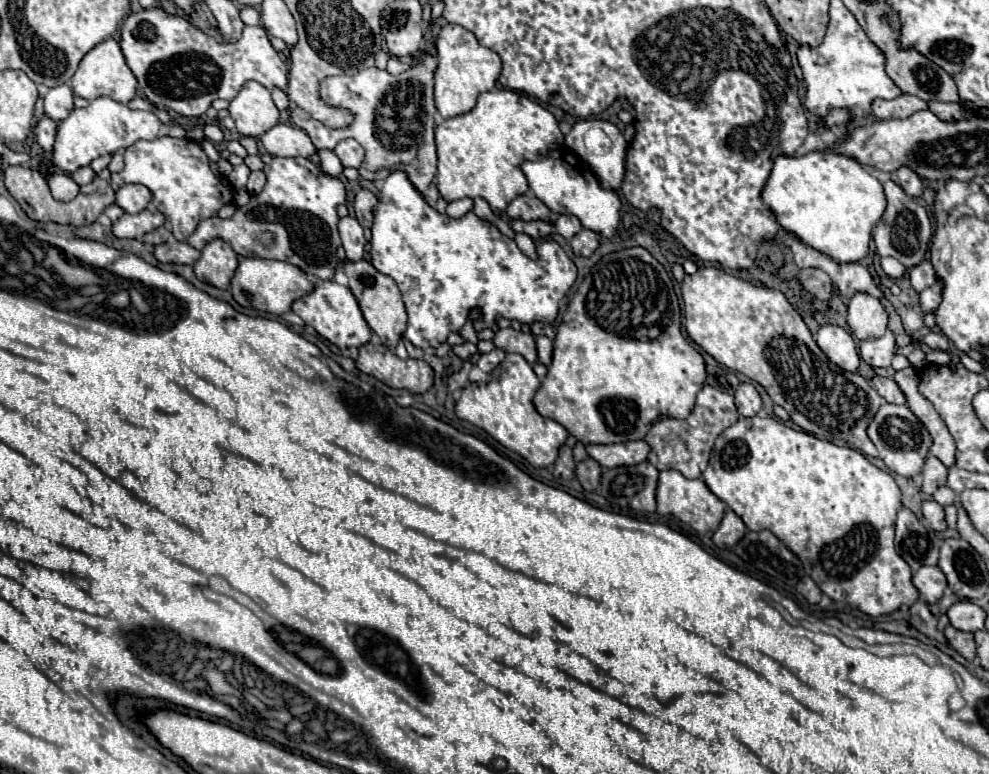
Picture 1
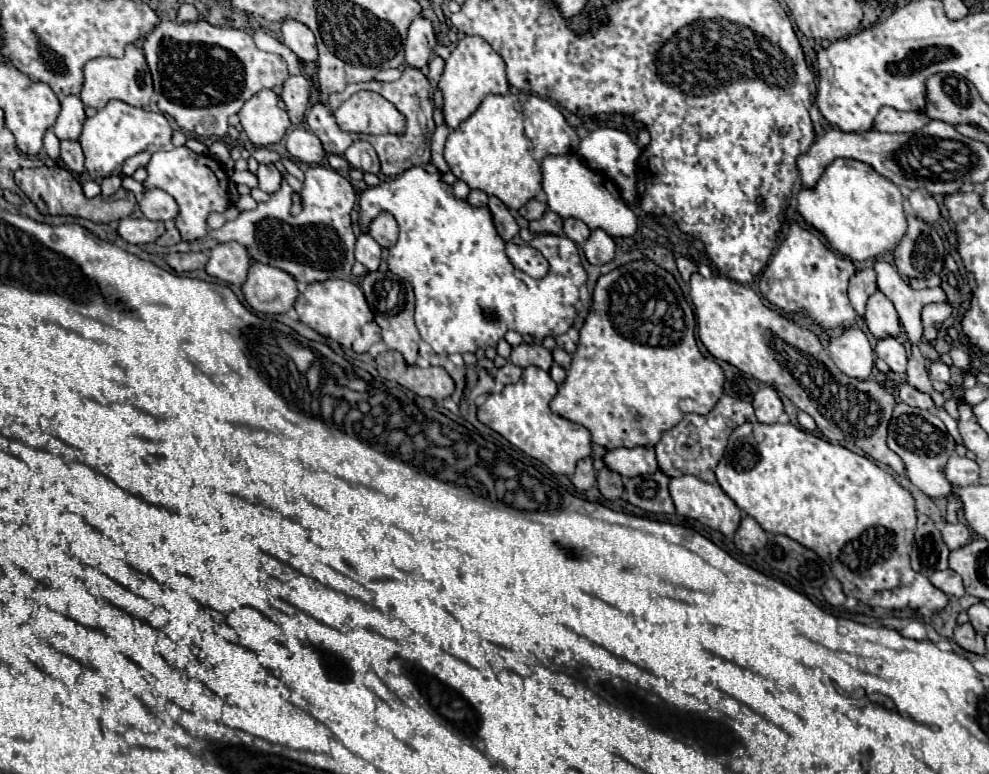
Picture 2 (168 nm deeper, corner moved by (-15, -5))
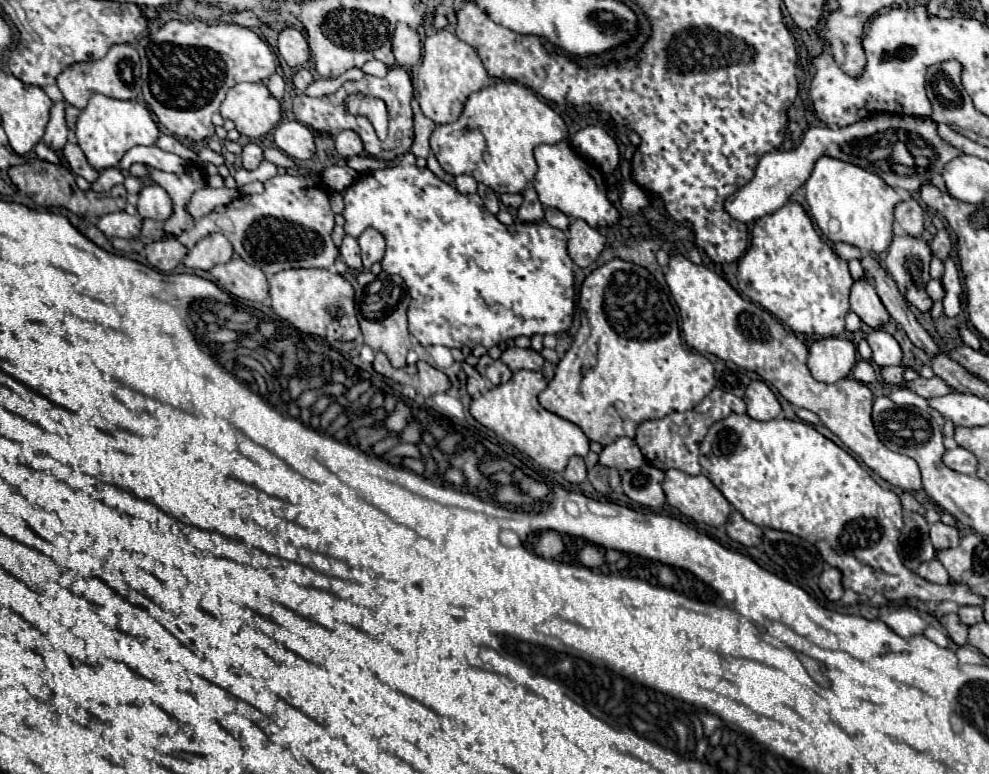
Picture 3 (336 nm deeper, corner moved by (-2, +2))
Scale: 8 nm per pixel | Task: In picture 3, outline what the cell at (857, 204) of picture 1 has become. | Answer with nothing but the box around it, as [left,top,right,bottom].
[805,156,899,254]

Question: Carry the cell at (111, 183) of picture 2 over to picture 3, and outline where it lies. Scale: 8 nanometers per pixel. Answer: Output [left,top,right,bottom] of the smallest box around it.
[91,168,123,192]

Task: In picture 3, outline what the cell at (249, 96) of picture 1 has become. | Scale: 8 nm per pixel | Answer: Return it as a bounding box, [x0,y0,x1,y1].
[221,84,281,138]

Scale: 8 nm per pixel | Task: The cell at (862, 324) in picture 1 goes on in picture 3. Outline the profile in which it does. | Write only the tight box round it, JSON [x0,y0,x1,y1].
[851,278,889,328]

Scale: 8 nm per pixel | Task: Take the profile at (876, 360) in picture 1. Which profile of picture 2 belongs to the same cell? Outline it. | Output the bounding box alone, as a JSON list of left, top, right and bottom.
[874,337,906,373]

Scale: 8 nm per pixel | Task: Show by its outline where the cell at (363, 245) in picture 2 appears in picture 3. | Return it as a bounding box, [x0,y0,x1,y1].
[339,236,361,270]

